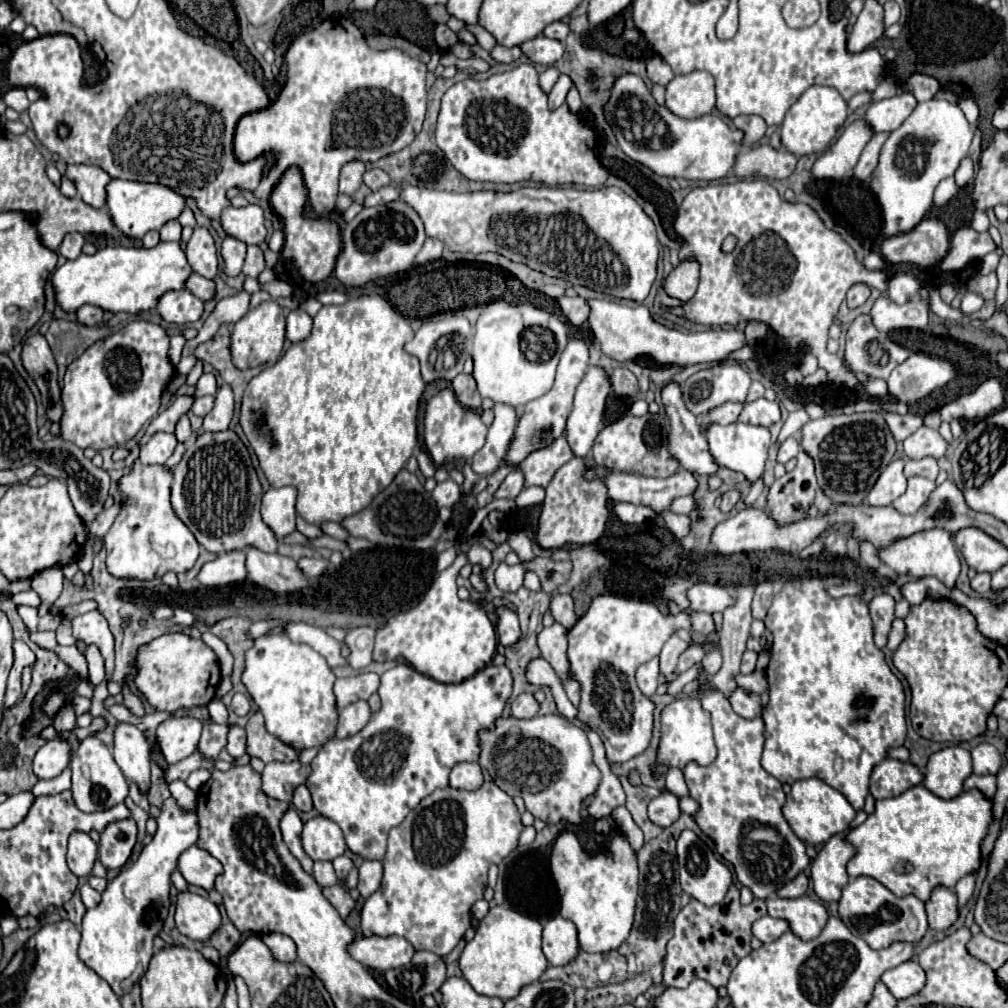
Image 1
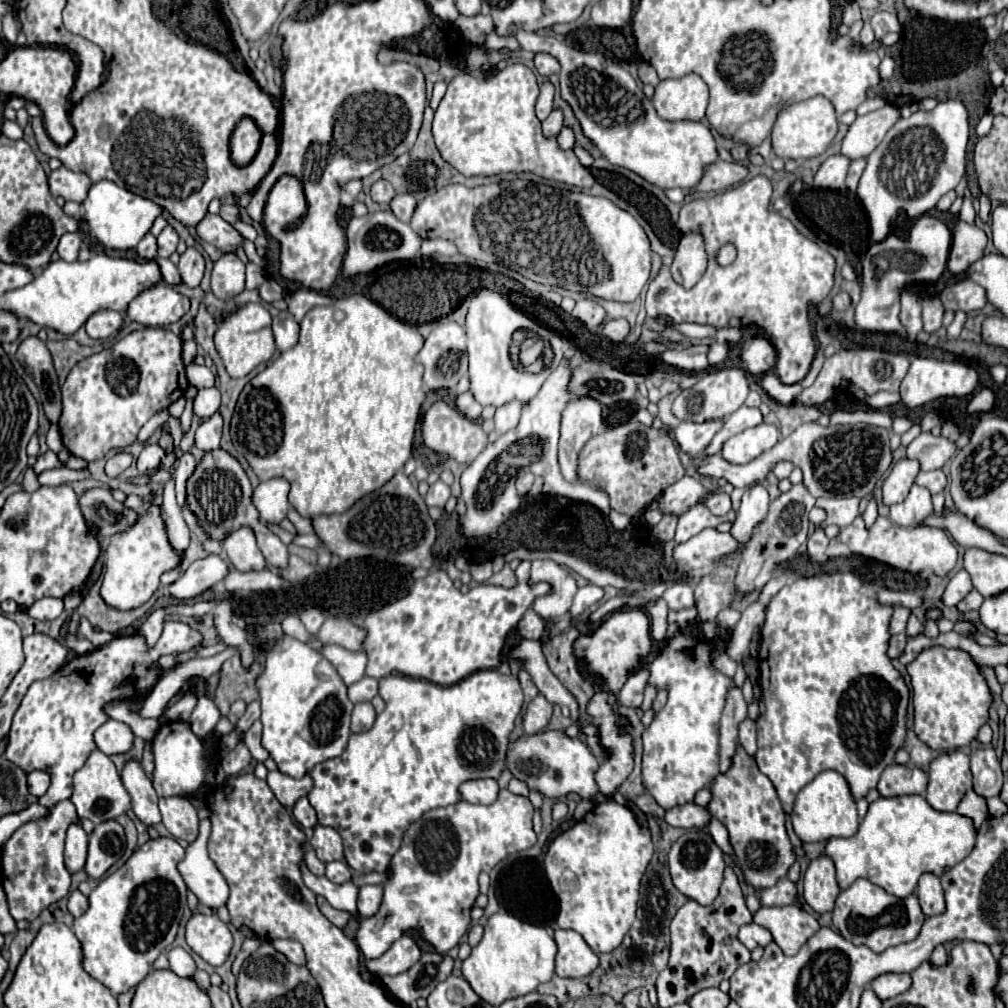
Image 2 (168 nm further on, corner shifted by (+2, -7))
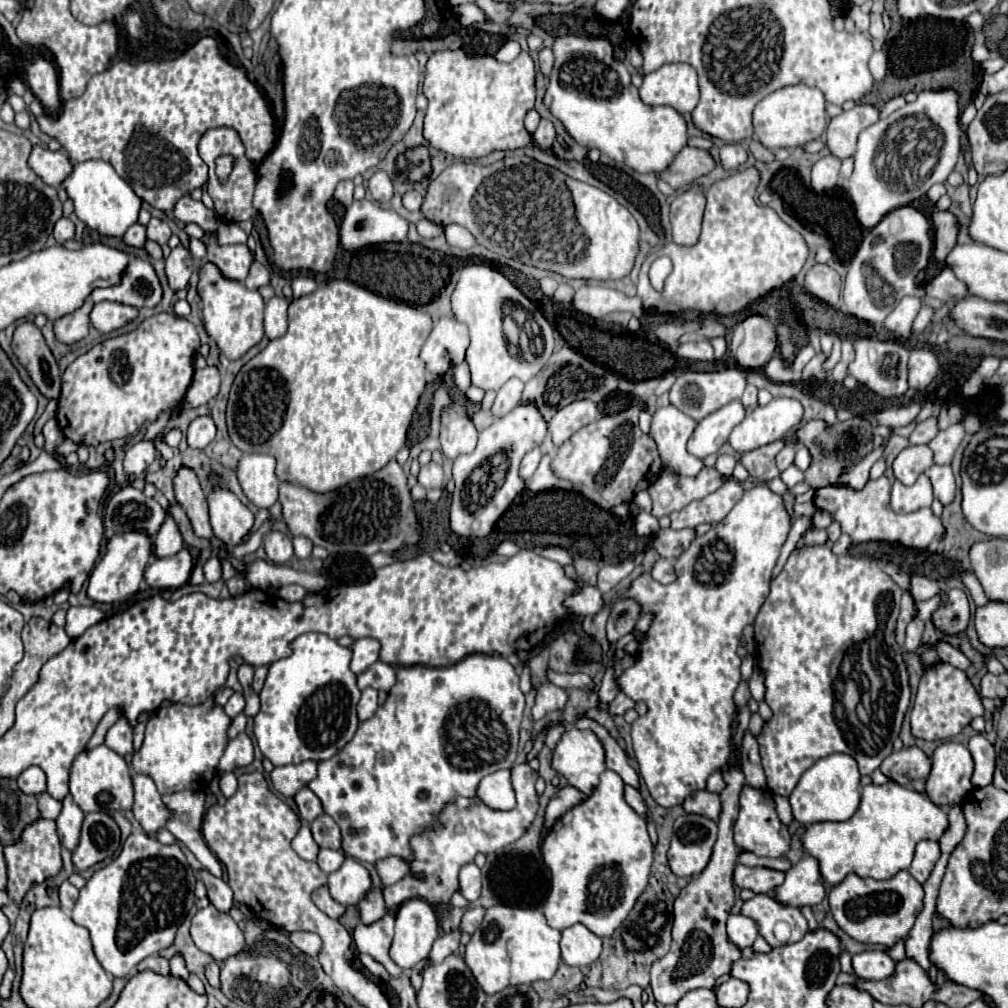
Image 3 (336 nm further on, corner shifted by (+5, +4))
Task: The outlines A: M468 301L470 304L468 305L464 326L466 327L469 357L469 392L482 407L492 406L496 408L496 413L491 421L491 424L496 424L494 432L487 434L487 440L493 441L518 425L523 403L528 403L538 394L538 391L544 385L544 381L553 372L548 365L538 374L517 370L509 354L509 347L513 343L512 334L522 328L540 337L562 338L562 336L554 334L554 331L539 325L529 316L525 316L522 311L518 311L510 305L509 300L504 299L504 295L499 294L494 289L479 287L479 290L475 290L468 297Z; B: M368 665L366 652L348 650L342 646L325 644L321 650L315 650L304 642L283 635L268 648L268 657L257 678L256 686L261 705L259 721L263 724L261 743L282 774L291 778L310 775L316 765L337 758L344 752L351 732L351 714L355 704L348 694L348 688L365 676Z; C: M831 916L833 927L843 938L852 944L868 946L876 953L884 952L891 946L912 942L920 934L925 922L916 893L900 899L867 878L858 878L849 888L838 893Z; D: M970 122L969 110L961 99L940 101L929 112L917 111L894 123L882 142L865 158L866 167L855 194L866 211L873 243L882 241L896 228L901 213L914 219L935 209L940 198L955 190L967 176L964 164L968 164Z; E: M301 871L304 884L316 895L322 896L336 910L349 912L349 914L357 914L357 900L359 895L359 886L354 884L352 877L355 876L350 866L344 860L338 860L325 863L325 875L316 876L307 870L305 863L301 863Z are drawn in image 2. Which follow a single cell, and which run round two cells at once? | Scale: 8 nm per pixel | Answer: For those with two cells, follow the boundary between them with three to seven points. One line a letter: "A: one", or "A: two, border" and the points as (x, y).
A: two, border (523, 402), (514, 399), (507, 401), (496, 409)
B: two, border (320, 650), (321, 654), (335, 668), (341, 679), (348, 686)
C: one
D: one
E: two, border (324, 875), (335, 883), (342, 883), (351, 879)

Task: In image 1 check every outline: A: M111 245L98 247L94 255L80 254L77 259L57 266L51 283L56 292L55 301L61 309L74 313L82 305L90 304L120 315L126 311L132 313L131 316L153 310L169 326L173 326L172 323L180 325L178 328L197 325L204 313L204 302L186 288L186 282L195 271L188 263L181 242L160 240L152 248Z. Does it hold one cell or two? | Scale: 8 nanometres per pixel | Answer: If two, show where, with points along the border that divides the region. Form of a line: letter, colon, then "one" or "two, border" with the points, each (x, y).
A: two, border (186, 290), (169, 290), (158, 301), (156, 310)

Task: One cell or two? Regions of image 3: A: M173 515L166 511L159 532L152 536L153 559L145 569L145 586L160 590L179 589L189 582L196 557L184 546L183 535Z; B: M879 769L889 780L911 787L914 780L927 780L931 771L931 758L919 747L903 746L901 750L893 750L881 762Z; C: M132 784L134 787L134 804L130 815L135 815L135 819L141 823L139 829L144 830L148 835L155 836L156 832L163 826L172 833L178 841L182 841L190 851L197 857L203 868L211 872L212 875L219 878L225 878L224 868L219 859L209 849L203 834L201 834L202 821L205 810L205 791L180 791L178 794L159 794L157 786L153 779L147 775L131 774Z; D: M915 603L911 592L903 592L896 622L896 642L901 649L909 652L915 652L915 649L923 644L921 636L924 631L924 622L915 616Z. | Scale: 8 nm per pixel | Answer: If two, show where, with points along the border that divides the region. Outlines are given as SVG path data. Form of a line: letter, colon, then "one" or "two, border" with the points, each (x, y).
A: two, border (184, 547), (171, 556), (153, 558)
B: one
C: two, border (162, 796), (161, 800), (169, 812), (169, 817), (164, 825)
D: two, border (915, 616), (906, 625), (904, 642), (901, 647)

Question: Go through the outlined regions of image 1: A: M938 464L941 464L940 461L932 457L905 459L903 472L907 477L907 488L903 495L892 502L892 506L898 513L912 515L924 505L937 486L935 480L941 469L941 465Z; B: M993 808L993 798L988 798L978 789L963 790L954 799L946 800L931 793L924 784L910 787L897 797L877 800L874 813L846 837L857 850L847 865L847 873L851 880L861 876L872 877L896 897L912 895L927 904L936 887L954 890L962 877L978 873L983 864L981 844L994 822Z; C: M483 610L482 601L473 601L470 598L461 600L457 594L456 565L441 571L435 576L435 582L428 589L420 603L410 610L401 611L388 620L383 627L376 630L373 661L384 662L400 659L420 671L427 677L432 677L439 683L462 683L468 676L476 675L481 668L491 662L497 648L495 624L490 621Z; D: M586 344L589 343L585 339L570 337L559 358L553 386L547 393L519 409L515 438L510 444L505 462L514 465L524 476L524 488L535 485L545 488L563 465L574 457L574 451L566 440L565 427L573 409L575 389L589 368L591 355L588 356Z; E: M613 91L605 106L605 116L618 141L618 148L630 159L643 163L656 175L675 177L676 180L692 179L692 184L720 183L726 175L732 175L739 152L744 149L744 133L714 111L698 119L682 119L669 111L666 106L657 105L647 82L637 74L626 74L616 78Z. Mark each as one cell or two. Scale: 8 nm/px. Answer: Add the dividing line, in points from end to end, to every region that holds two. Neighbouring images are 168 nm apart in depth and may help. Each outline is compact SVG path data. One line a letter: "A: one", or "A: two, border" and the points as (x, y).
A: two, border (907, 478), (920, 475), (934, 481)
B: one
C: one
D: two, border (564, 434), (559, 434), (542, 447), (530, 450), (516, 466)
E: one

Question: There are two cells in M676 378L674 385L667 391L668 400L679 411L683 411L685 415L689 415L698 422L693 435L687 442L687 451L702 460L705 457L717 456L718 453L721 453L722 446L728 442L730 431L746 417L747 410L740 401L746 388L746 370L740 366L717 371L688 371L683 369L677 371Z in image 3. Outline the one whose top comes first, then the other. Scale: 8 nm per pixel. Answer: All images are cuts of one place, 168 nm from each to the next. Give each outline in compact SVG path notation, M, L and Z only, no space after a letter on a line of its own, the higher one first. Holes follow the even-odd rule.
M740 366L715 371L677 371L674 385L667 391L670 404L697 422L734 400L741 400L746 388L746 370Z
M740 400L727 403L718 411L707 415L698 422L691 438L687 442L687 451L698 459L717 456L722 446L728 442L730 431L743 421L747 410Z

